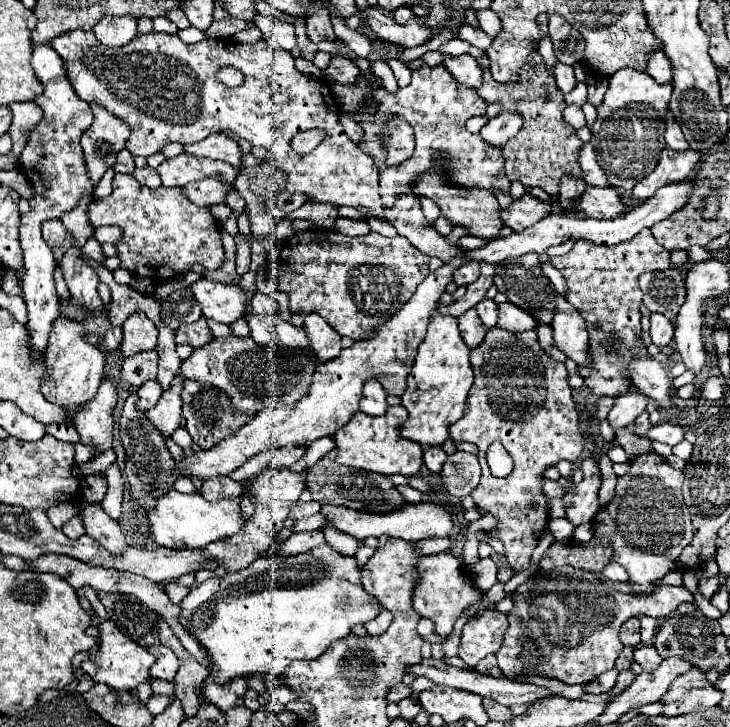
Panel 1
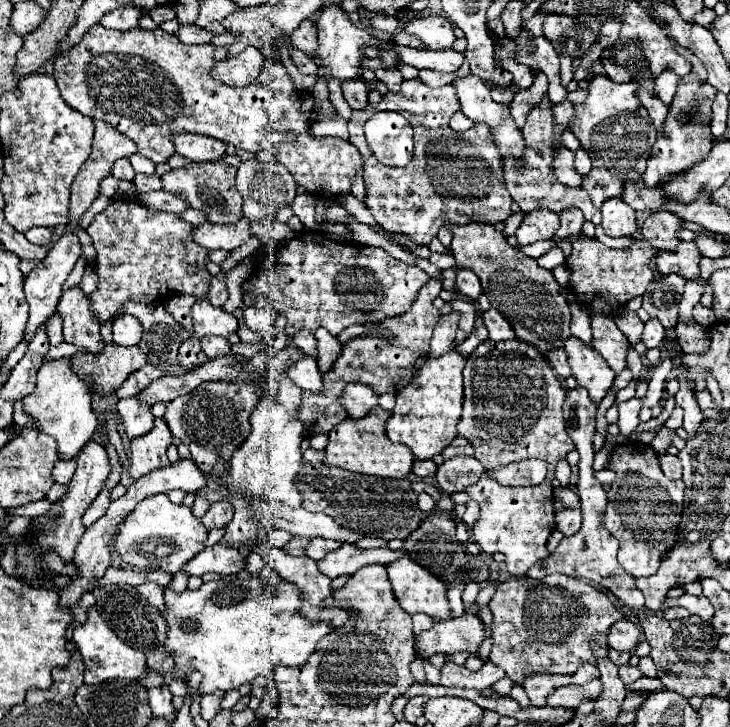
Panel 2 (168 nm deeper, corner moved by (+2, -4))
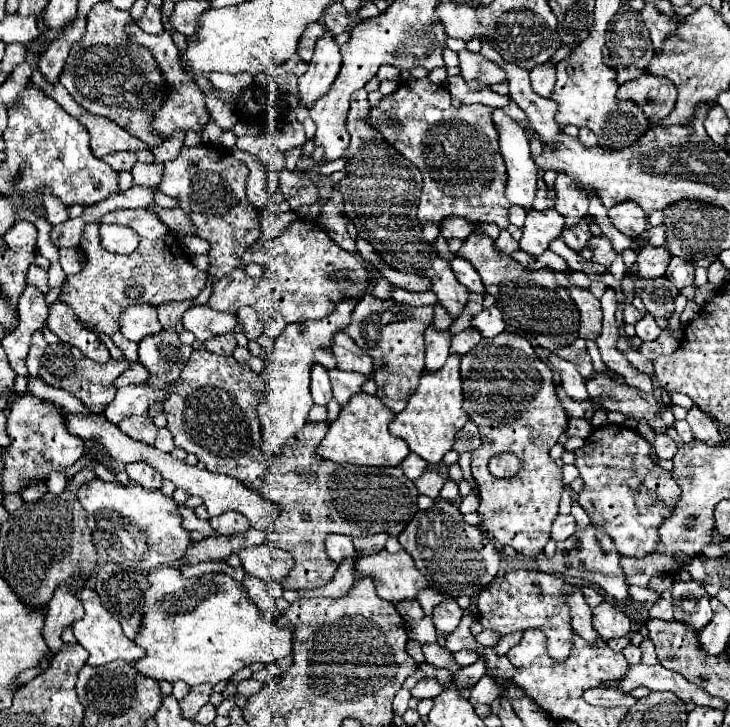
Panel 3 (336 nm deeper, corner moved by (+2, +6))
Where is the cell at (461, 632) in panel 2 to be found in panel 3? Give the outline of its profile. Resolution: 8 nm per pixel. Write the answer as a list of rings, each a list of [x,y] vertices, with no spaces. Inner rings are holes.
[[[447,599],[445,603],[437,605],[433,609],[433,623],[437,633],[449,635],[459,627],[459,621],[463,617],[463,609],[457,605],[455,599]]]

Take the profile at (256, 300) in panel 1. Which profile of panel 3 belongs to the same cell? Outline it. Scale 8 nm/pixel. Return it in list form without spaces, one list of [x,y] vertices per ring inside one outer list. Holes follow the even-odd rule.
[[[243,305],[239,311],[237,311],[237,319],[243,323],[243,333],[249,337],[249,339],[257,339],[263,331],[263,321],[261,321],[261,315],[257,309],[253,309],[253,305]]]

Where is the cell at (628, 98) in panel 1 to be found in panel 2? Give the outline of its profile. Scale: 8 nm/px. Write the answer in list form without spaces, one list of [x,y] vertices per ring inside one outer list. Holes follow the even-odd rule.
[[[593,75],[587,87],[587,99],[573,105],[575,115],[567,127],[575,133],[593,161],[593,169],[587,175],[589,179],[583,181],[583,189],[587,189],[595,205],[603,205],[607,199],[619,197],[621,181],[637,179],[637,175],[645,173],[651,145],[657,139],[657,129],[653,127],[649,113],[633,95],[635,89],[635,83],[615,83],[609,77]]]

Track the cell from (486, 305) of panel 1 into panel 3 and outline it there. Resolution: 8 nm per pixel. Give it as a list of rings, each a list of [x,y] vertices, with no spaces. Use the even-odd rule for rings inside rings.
[[[467,327],[465,331],[453,335],[453,341],[451,341],[451,353],[465,355],[465,353],[471,351],[479,341],[481,341],[481,333],[477,333],[477,329]]]

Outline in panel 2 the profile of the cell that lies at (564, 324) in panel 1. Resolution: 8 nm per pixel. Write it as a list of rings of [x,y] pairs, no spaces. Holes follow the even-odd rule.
[[[569,337],[565,341],[565,351],[569,353],[569,365],[573,369],[573,377],[581,387],[589,391],[593,403],[601,403],[615,381],[615,371],[605,367],[605,359],[593,351],[593,347],[583,345],[579,339]]]

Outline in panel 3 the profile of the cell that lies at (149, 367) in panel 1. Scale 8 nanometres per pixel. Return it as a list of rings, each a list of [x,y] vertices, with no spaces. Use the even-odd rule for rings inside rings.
[[[135,363],[131,369],[123,371],[117,379],[115,379],[115,387],[125,387],[125,385],[139,385],[145,383],[149,379],[149,371],[145,369],[145,365]]]

